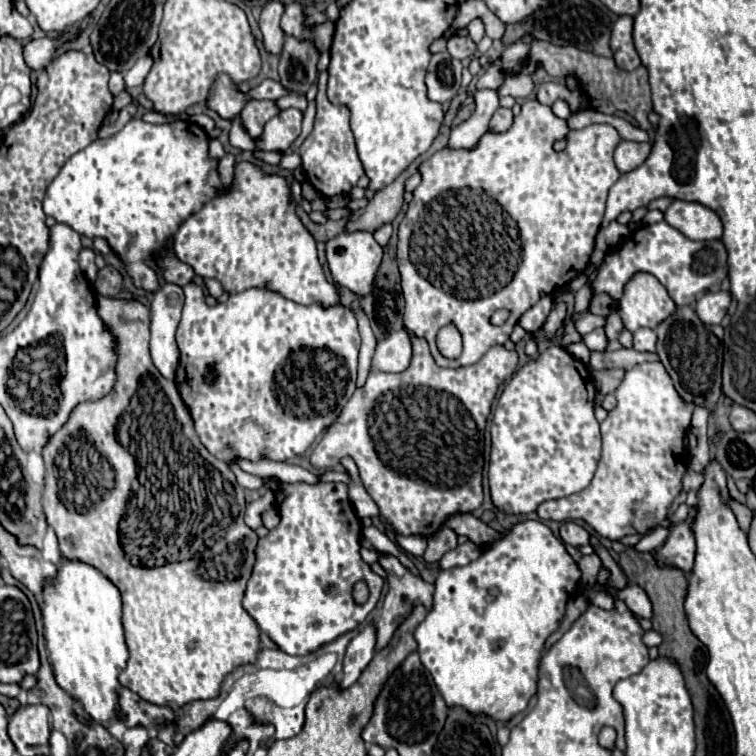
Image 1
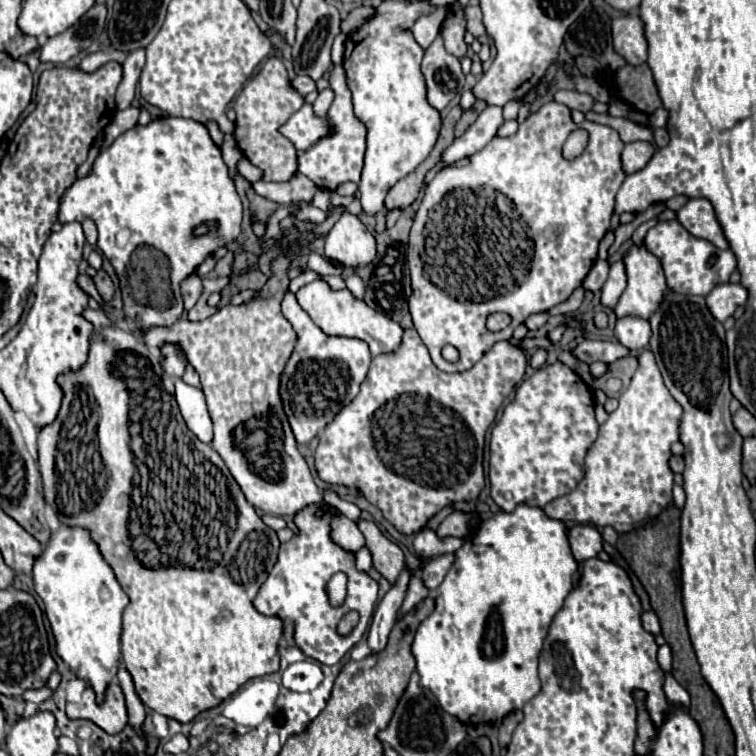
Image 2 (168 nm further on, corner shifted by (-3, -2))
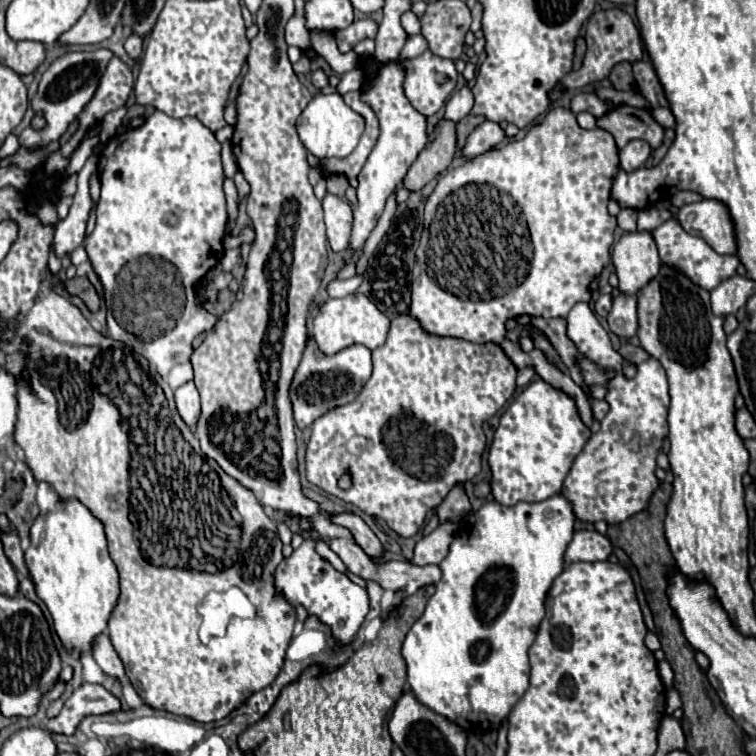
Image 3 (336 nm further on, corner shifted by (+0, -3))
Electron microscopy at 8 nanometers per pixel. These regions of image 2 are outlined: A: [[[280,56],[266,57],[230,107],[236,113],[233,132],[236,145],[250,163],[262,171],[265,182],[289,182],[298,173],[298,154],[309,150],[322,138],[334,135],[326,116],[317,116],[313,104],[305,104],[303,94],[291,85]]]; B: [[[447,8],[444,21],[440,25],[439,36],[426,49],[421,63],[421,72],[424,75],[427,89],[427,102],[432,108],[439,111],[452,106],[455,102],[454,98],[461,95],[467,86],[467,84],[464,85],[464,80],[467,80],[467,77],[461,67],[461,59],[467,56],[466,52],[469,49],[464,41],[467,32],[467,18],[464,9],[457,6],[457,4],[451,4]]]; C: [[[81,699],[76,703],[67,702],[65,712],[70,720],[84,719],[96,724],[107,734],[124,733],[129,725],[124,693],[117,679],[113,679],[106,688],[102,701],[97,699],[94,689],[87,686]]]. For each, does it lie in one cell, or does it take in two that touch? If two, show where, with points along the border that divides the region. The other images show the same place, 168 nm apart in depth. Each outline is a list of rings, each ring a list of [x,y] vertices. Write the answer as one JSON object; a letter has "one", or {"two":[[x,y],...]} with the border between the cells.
{"A":{"two":[[304,102],[278,129],[291,142],[298,153]]},"B":{"two":[[440,35],[443,47],[460,59]]},"C":"one"}

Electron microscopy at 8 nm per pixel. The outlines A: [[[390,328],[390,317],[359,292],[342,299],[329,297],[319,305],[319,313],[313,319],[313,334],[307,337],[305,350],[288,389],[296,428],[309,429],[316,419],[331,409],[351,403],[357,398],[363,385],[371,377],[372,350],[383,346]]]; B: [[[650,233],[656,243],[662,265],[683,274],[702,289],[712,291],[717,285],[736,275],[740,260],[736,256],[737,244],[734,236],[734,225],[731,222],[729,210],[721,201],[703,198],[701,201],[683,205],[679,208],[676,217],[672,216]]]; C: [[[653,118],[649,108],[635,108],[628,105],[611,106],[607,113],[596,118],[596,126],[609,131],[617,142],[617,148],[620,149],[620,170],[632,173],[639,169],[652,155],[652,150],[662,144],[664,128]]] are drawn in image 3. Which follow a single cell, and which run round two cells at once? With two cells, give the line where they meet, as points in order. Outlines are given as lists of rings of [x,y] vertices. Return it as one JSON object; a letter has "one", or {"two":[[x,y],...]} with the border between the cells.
{"A":{"two":[[312,334],[316,345],[327,354],[356,343],[364,344],[371,350]]},"B":{"two":[[676,217],[676,220],[684,230],[690,234],[700,236],[717,252],[735,255]]},"C":{"two":[[620,149],[629,140],[633,139],[642,139],[652,149]]}}

